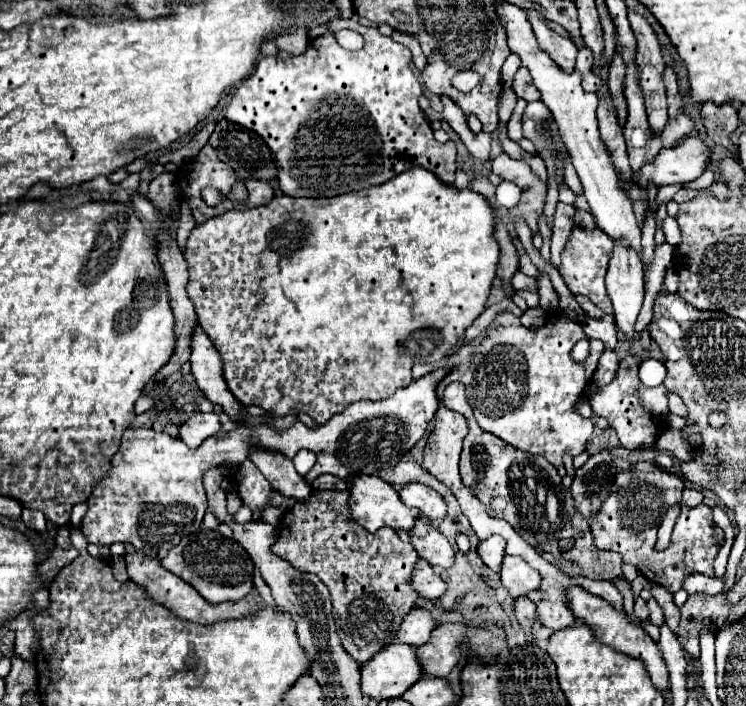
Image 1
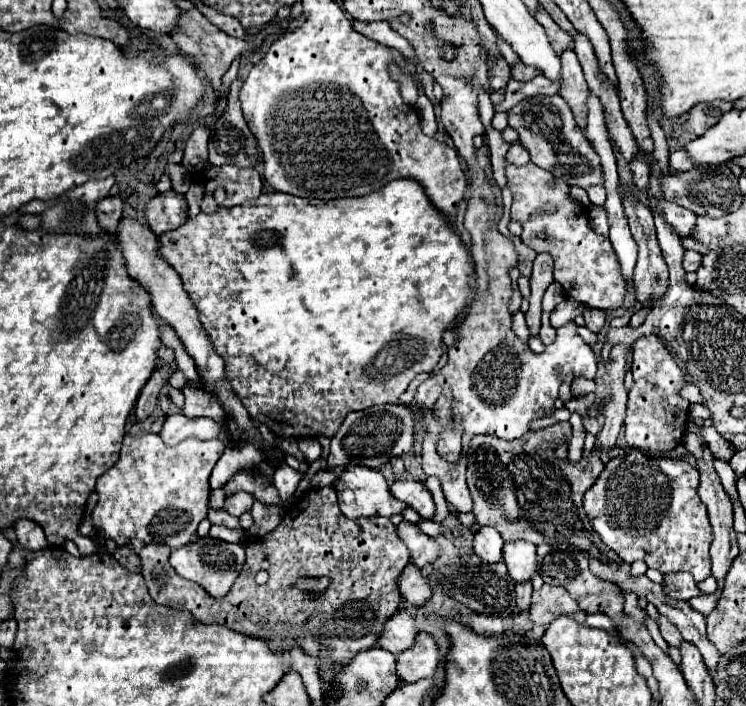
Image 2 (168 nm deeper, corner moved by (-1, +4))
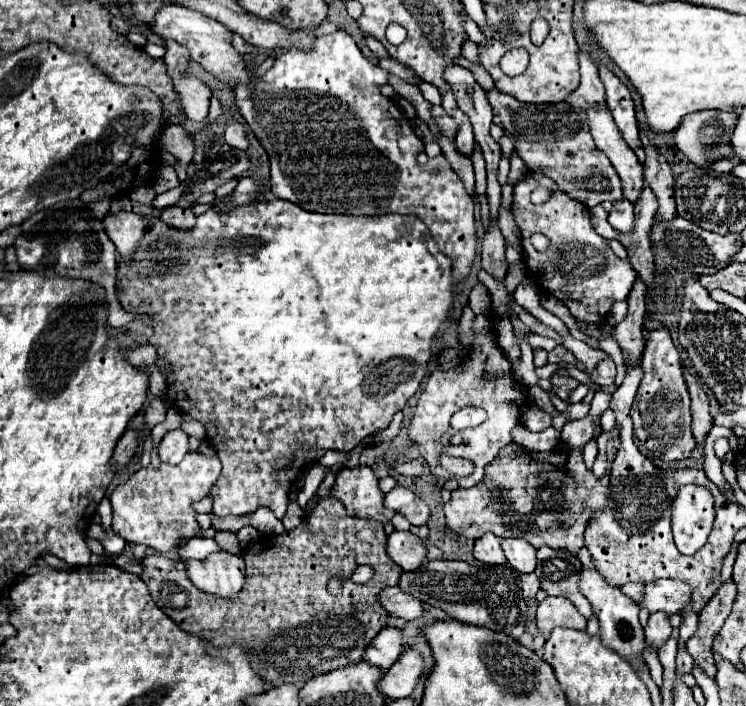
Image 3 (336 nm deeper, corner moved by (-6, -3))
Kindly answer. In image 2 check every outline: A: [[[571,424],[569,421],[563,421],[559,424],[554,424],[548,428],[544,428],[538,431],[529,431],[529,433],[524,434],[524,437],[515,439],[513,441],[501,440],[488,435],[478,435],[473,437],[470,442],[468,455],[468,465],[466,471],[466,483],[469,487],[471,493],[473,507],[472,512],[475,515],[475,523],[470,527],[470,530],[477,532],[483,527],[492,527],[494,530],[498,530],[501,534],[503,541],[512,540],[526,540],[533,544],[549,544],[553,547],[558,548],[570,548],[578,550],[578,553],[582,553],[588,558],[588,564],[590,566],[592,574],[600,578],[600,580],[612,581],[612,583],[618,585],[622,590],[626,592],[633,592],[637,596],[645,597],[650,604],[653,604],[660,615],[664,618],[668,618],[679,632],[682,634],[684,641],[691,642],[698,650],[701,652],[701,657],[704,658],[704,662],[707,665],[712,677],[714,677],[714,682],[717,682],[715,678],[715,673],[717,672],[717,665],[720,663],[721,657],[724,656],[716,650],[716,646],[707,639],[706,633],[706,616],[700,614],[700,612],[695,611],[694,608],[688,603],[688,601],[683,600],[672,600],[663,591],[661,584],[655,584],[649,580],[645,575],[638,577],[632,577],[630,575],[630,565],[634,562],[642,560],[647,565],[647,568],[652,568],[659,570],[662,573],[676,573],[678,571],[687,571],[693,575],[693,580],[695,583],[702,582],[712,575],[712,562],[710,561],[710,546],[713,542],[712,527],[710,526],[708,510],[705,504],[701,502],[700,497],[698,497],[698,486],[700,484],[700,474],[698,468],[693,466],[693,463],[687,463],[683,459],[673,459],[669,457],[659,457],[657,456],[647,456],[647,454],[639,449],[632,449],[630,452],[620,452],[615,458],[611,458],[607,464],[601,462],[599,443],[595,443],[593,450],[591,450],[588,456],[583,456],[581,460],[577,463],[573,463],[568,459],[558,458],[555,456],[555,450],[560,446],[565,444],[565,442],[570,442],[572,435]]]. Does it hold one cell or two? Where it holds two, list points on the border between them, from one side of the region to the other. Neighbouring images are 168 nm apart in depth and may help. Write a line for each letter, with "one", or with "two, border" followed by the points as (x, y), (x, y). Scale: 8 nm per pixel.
A: two, border (604, 464), (596, 480), (583, 494), (583, 509), (592, 530), (601, 541), (630, 564)

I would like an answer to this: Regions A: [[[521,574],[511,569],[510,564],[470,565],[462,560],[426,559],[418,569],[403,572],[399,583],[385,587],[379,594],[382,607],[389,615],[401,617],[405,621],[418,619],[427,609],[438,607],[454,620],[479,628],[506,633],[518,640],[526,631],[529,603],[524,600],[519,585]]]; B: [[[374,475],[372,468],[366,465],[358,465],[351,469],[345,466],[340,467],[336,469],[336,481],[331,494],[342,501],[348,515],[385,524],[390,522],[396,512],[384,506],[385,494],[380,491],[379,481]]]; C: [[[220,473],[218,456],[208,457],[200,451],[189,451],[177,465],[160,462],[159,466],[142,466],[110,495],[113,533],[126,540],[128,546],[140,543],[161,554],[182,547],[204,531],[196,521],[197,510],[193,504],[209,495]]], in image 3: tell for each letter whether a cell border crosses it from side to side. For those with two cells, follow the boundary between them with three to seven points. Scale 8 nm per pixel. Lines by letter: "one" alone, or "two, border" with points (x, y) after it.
A: two, border (397, 585), (417, 597), (426, 609)
B: one
C: one

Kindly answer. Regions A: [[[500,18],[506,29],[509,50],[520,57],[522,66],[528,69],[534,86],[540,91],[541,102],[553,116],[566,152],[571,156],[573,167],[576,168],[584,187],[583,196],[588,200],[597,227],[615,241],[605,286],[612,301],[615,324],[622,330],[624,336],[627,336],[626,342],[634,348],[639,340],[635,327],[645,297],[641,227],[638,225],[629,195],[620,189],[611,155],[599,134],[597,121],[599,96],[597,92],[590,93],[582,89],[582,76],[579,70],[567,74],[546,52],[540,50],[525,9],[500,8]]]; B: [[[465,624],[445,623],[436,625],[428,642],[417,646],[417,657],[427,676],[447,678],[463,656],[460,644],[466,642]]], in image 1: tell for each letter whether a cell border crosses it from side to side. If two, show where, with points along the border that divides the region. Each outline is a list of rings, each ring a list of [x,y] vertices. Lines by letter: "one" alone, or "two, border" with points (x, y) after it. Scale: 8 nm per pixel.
A: two, border (615, 242), (622, 242), (640, 257)
B: one

